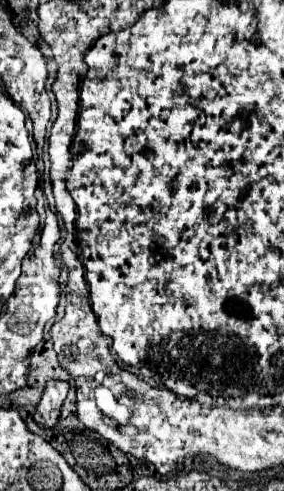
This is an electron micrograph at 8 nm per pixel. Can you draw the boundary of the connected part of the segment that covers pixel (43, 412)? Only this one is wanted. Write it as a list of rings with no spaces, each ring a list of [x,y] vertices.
[[[48,381],[48,387],[44,389],[44,395],[40,399],[40,403],[36,405],[36,413],[34,413],[34,421],[44,425],[44,427],[54,427],[60,415],[60,407],[68,395],[68,383],[66,381]]]

